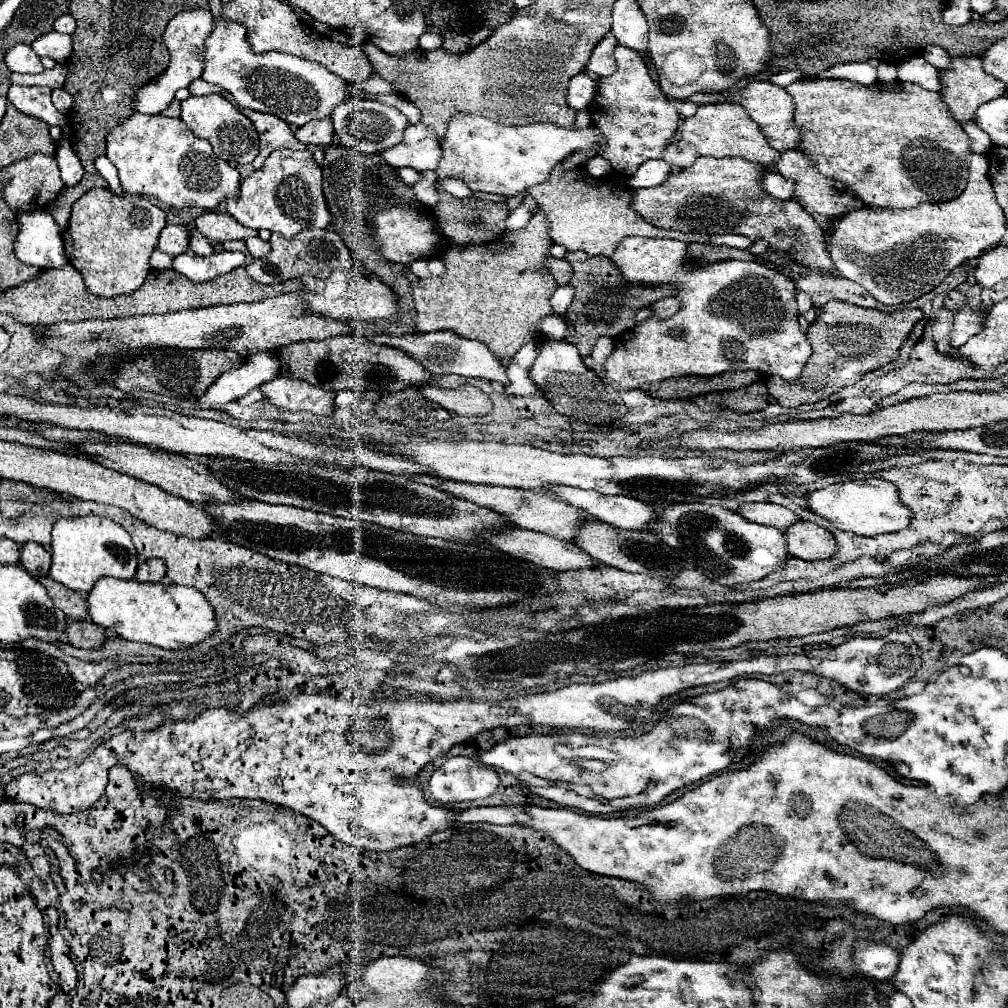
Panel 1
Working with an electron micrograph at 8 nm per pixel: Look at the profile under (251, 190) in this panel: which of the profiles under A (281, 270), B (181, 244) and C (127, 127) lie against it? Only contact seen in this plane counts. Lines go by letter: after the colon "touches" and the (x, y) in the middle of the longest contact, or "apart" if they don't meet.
A: touches (300, 231)
B: apart
C: touches (233, 196)

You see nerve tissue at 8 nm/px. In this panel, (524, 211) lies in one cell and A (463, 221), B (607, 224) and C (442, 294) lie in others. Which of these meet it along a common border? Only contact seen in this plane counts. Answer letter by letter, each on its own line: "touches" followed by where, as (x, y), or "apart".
A: touches (505, 219)
B: touches (535, 201)
C: touches (521, 228)

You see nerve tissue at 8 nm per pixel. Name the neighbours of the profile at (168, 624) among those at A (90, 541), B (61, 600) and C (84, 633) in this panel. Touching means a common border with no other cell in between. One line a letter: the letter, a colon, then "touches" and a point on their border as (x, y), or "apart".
A: touches (110, 576)
B: touches (86, 606)
C: touches (99, 625)

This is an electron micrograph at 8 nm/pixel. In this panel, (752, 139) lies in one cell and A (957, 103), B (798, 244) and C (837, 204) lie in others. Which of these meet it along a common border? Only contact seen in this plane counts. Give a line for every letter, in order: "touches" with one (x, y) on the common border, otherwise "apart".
A: apart
B: touches (737, 157)
C: touches (777, 161)

